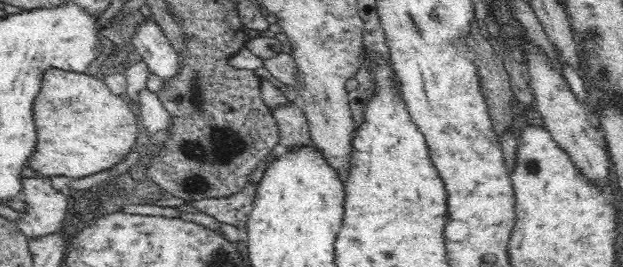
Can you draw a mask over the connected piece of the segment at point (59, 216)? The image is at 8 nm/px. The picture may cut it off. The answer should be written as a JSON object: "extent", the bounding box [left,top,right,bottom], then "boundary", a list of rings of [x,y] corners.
{"extent":[16,177,73,240],"boundary":[[[26,177],[21,198],[27,207],[20,212],[16,223],[30,240],[57,234],[71,217],[73,198],[57,190],[48,177]]]}

